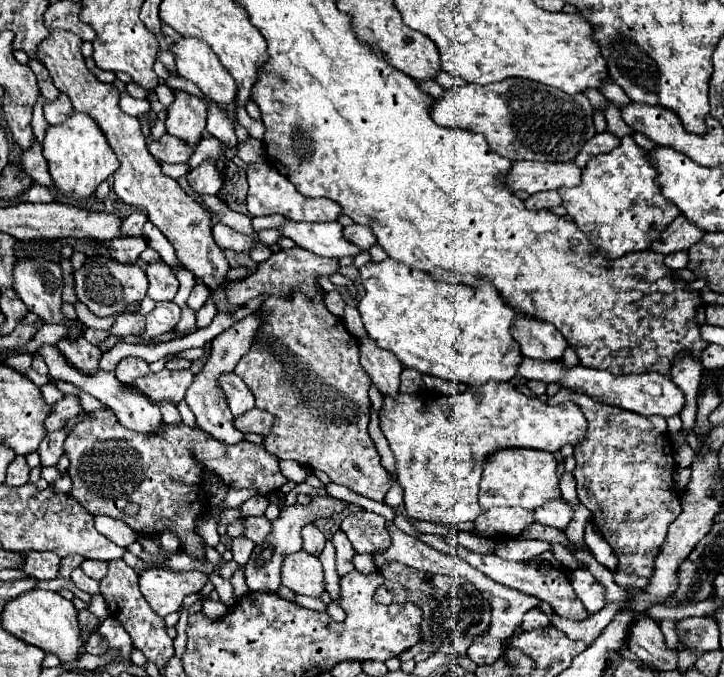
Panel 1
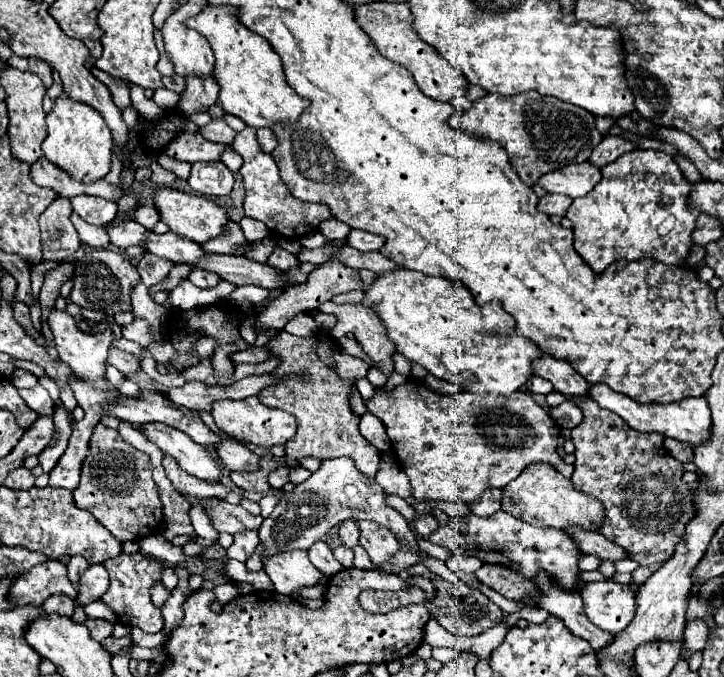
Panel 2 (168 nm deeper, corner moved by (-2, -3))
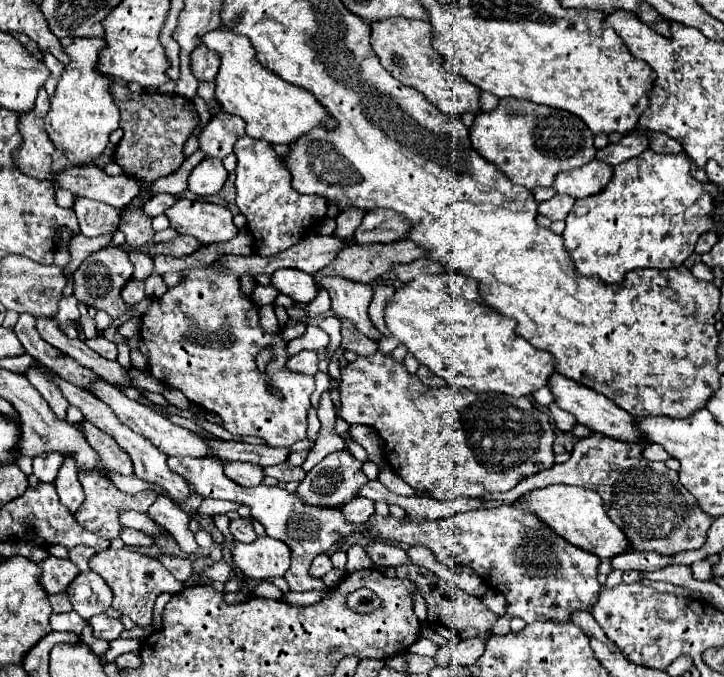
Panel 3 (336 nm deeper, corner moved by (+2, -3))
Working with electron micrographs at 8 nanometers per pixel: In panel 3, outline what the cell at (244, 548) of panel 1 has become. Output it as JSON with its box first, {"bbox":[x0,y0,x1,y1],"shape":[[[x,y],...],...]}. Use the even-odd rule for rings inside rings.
{"bbox":[230,518,256,542],"shape":[[[238,518],[238,520],[232,520],[230,522],[230,532],[234,534],[236,540],[240,542],[254,542],[256,540],[256,534],[254,534],[254,528],[252,528],[252,522],[248,518]]]}

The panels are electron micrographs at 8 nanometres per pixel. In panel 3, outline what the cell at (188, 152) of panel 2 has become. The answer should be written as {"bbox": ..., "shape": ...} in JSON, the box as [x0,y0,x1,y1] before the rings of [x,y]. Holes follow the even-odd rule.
{"bbox":[198,112,244,158],"shape":[[[218,112],[200,132],[198,146],[204,152],[204,158],[224,158],[244,134],[244,120],[226,112]]]}

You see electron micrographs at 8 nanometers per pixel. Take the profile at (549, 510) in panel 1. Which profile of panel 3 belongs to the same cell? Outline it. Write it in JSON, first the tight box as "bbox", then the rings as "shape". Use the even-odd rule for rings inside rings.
{"bbox":[610,552,670,570],"shape":[[[622,552],[610,558],[612,568],[616,570],[660,570],[670,564],[668,556],[660,556],[656,552]]]}

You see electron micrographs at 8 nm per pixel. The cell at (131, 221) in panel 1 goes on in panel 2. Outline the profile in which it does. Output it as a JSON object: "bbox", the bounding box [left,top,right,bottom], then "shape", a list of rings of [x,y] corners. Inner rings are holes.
{"bbox":[134,206,160,230],"shape":[[[140,206],[136,210],[136,218],[134,218],[138,224],[146,226],[148,230],[152,230],[156,226],[156,222],[160,220],[158,212],[156,212],[156,206]]]}

